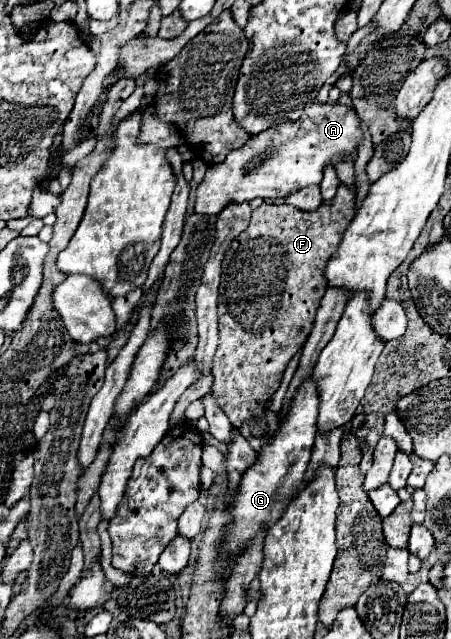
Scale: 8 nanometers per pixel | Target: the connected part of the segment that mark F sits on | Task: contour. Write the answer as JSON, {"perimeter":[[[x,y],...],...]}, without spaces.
{"perimeter":[[[340,183],[334,199],[324,201],[316,211],[300,211],[292,205],[270,205],[264,203],[252,213],[250,227],[242,231],[224,253],[222,259],[222,283],[218,297],[218,317],[220,317],[220,345],[214,357],[214,397],[228,415],[234,427],[250,415],[260,413],[268,399],[280,387],[284,369],[288,361],[302,349],[306,337],[312,331],[316,309],[326,293],[326,279],[322,275],[332,251],[340,243],[344,227],[356,215],[356,191]]]}

